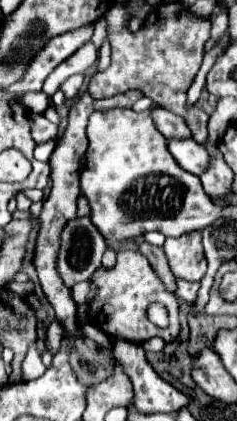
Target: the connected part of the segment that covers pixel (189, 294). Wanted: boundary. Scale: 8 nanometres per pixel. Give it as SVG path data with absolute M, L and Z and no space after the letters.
M175 279L175 283L177 283L177 297L195 303L199 283L189 283L189 281L185 281L185 279Z

